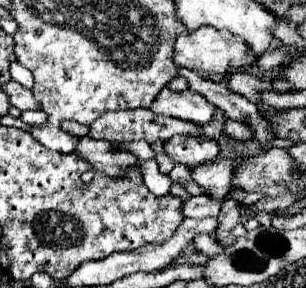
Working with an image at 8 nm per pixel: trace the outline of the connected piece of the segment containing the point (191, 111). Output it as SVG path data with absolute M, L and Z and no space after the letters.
M168 88L160 90L160 94L154 98L150 108L156 110L156 114L190 120L200 126L208 124L212 120L212 112L214 112L214 106L202 94L192 92L192 90L174 92Z

